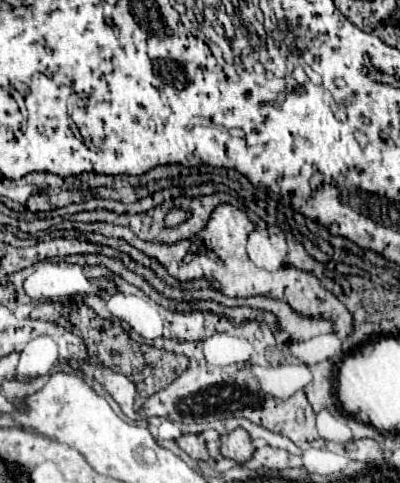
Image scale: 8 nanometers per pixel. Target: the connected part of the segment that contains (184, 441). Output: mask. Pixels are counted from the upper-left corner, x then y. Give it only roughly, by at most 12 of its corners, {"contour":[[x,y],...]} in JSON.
{"contour":[[196,434],[176,442],[190,458],[210,460],[206,444]]}

